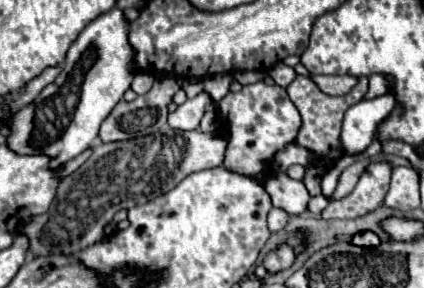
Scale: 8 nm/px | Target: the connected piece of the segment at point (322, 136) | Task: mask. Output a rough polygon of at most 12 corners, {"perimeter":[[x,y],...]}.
{"perimeter":[[298,76],[286,88],[302,116],[298,144],[316,156],[306,168],[310,196],[342,150],[344,112],[368,78],[344,96],[324,94]]}

